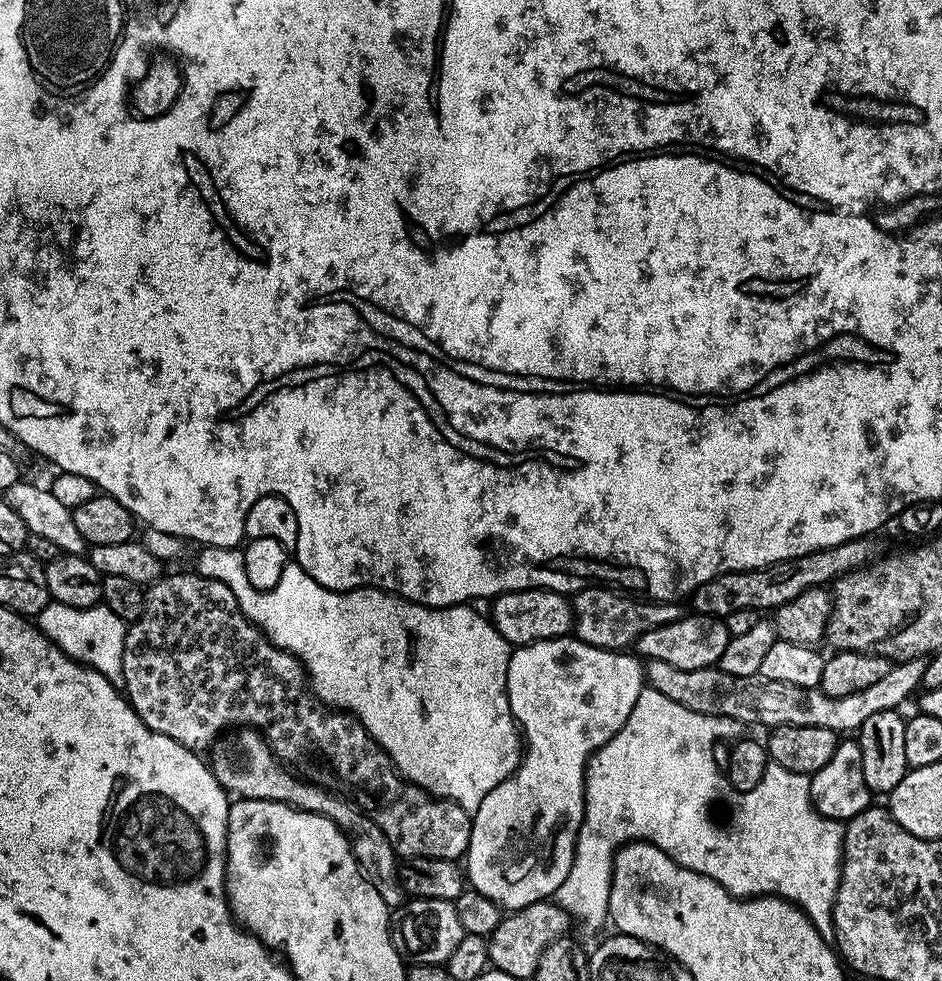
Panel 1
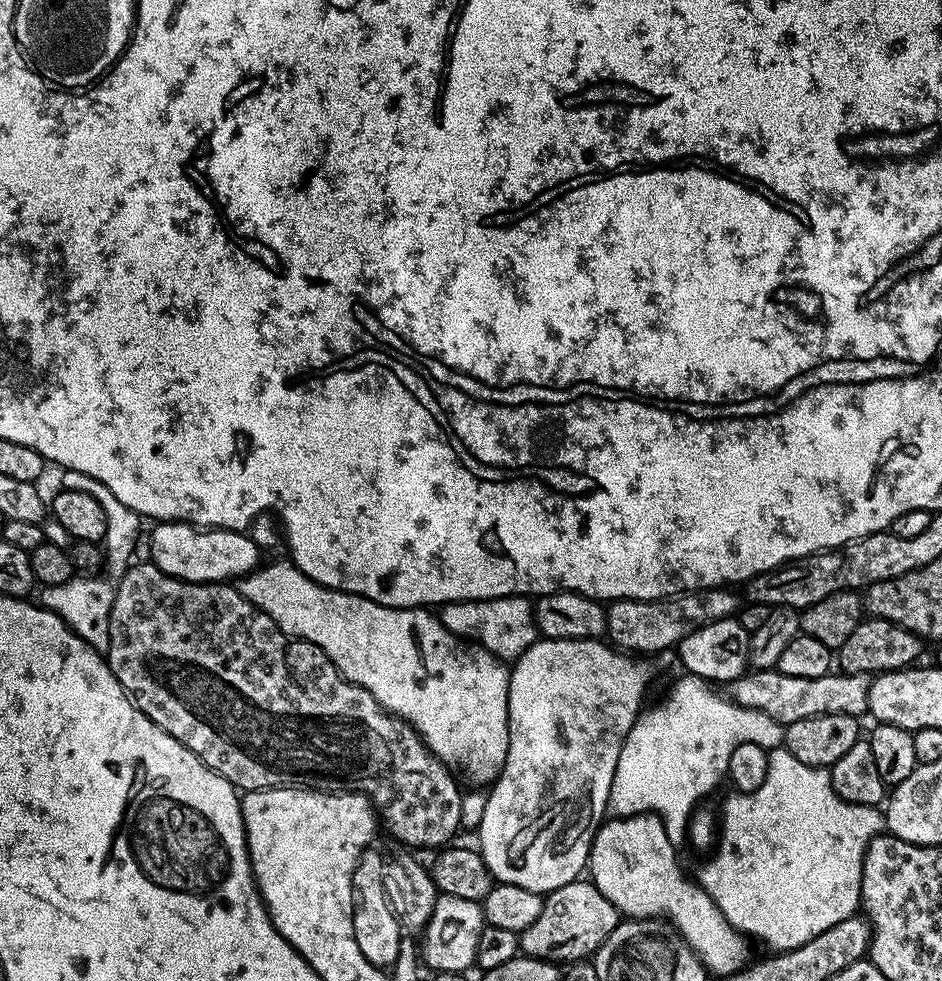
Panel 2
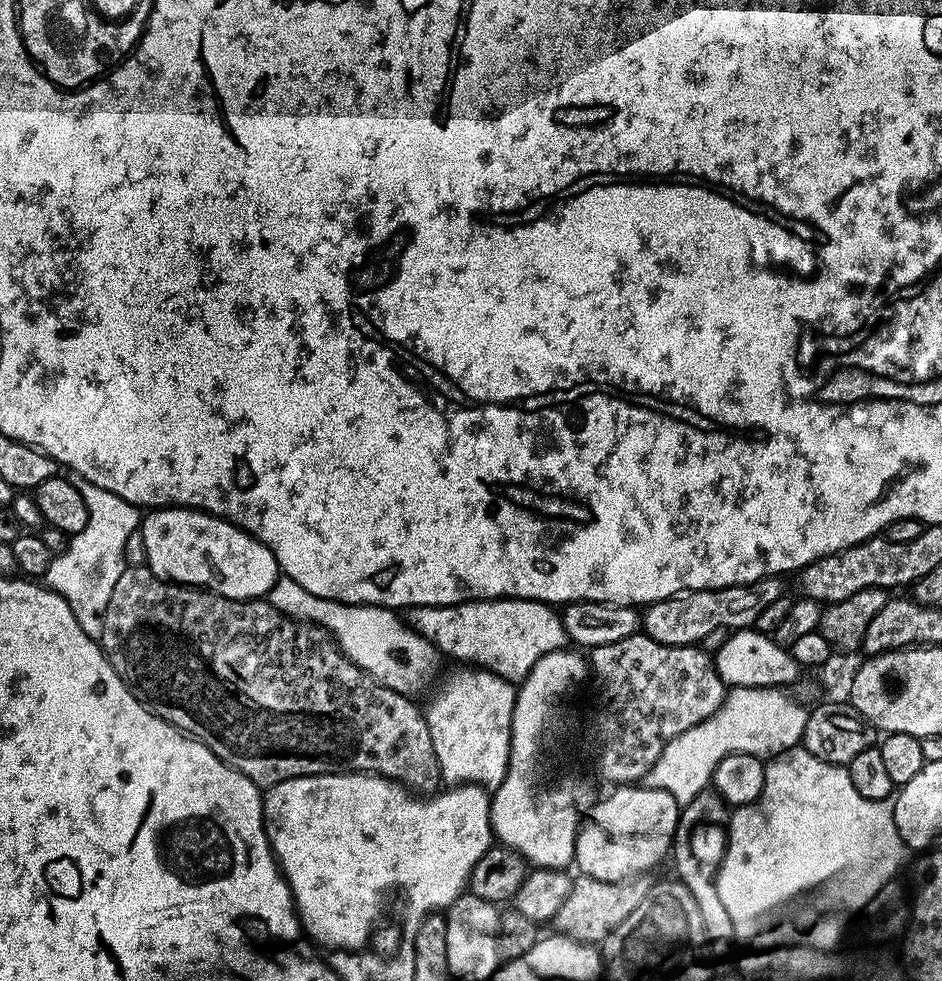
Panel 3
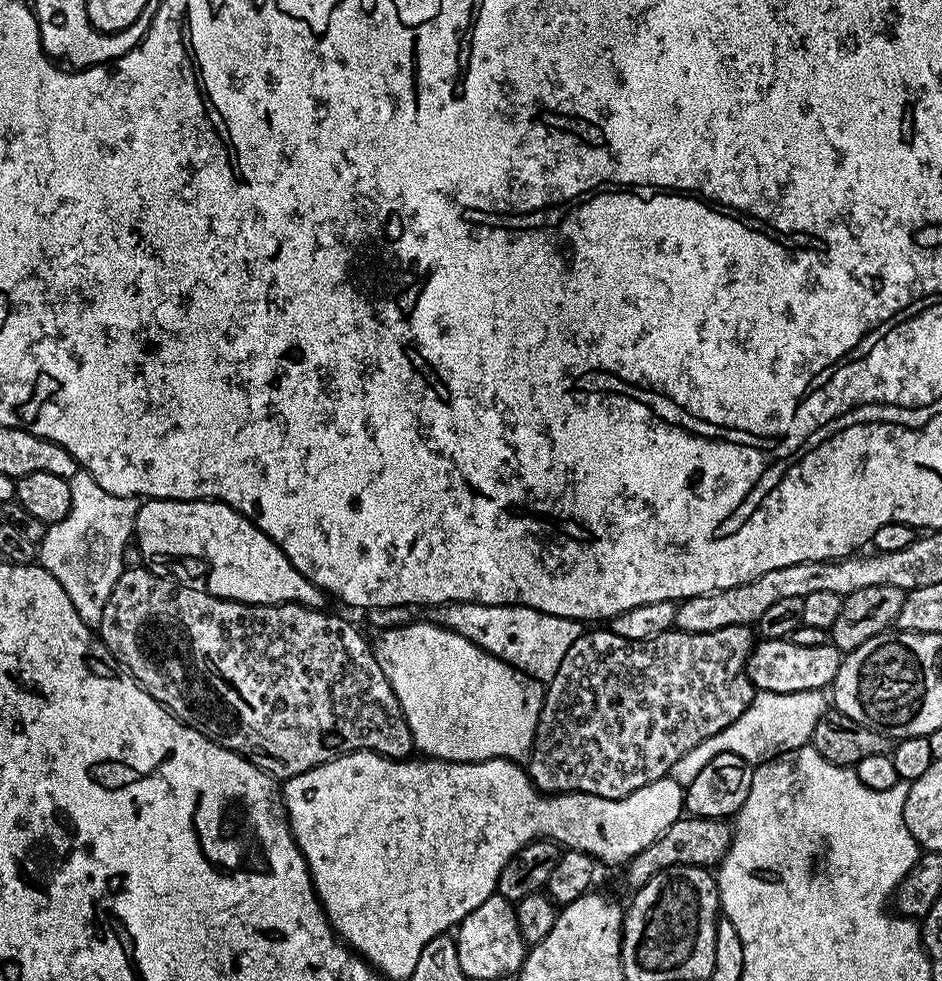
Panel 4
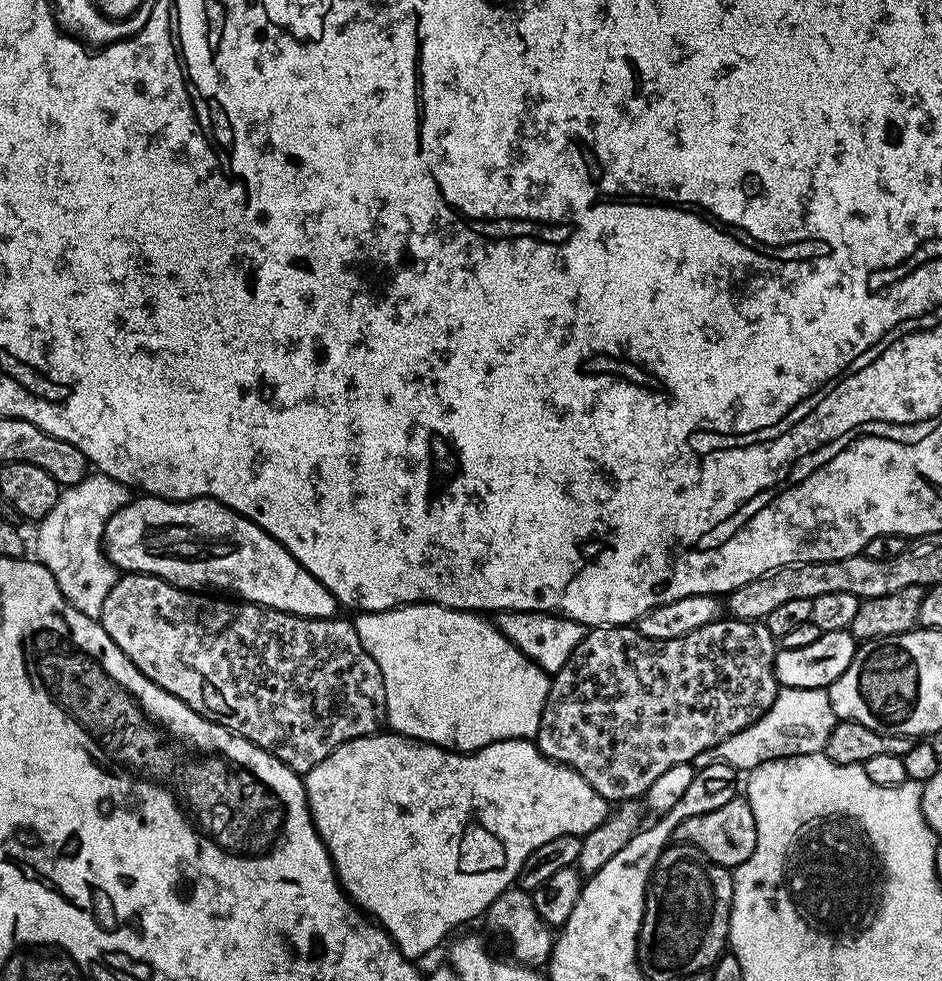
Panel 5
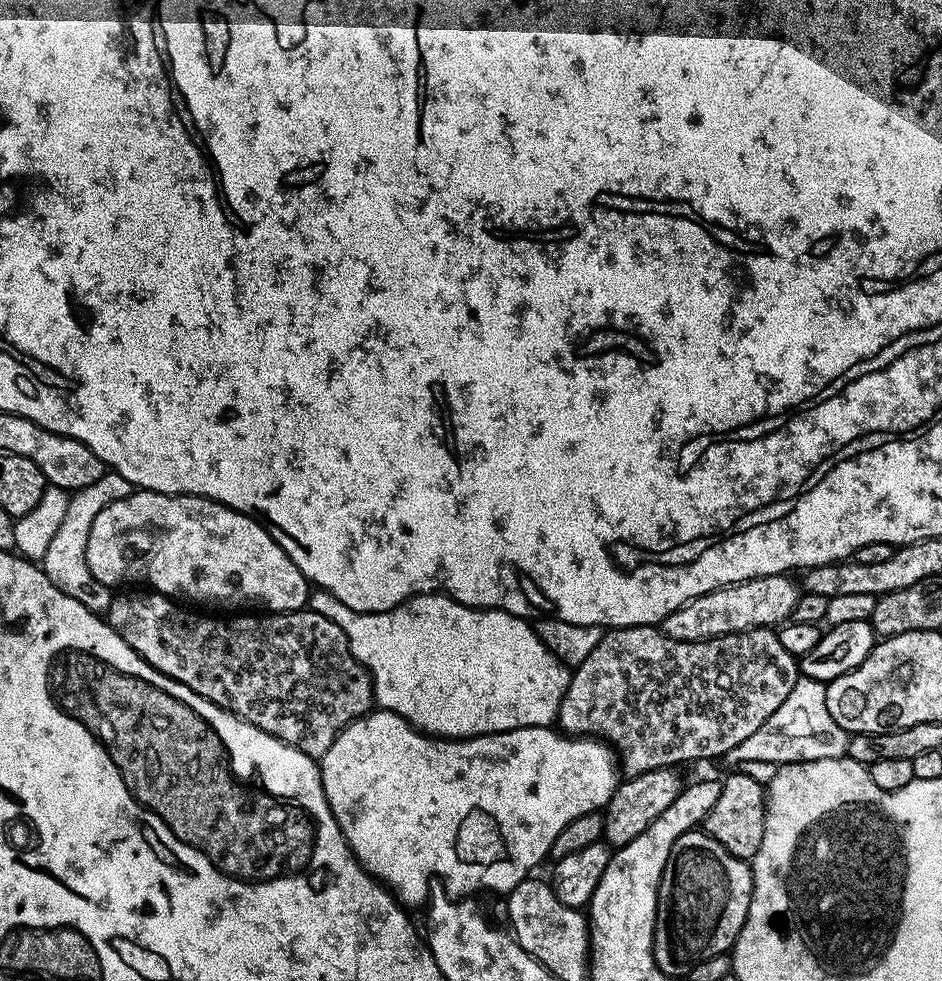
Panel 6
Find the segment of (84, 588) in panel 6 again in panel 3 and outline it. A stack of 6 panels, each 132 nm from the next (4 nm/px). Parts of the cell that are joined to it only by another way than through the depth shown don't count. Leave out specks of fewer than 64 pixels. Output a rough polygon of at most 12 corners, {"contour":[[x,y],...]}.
{"contour":[[73,475],[88,521],[42,580],[97,641],[137,505]]}

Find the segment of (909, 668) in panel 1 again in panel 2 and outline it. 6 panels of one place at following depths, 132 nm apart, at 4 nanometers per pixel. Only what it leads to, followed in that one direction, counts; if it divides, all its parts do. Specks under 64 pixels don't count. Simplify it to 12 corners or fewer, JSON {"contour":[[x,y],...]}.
{"contour":[[749,670],[736,704],[785,726],[818,714],[865,715],[873,675],[794,678]]}

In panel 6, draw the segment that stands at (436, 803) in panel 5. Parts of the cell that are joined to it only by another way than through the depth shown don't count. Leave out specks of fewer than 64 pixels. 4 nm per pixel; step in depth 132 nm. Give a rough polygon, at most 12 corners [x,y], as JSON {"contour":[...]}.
{"contour":[[373,710],[318,763],[356,861],[409,909],[512,892],[613,749],[449,740]]}

